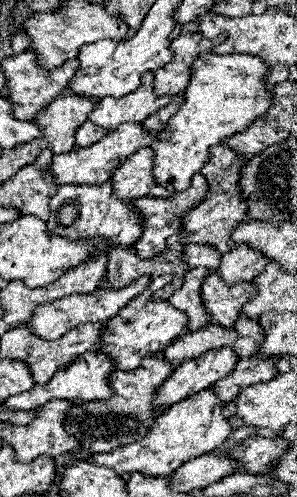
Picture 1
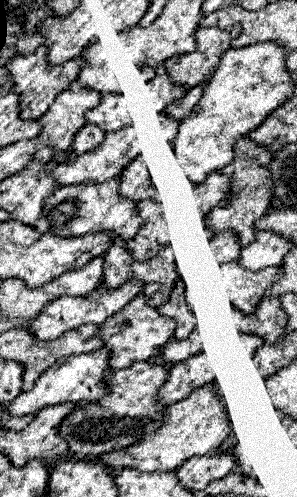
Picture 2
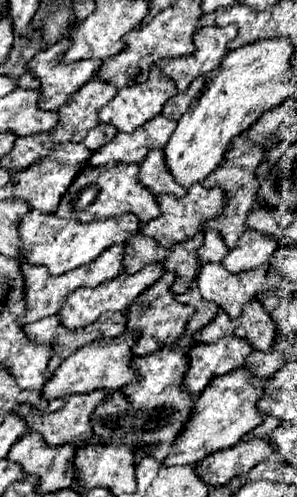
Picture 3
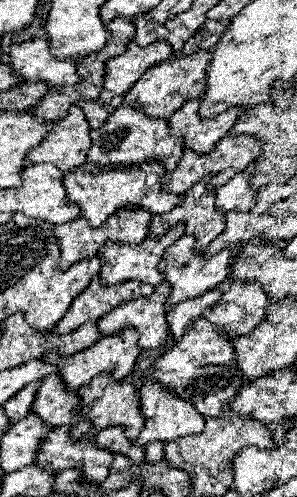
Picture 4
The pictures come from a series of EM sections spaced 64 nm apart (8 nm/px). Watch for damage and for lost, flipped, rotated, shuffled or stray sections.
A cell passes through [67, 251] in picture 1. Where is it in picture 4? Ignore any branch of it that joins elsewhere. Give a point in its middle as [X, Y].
[99, 191]

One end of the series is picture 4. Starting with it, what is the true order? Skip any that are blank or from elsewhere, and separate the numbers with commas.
4, 3, 2, 1

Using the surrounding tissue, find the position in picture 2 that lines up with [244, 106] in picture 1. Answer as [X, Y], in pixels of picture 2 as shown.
[256, 101]

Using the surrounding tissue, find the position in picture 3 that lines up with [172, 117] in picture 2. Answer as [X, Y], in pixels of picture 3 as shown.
[159, 125]

